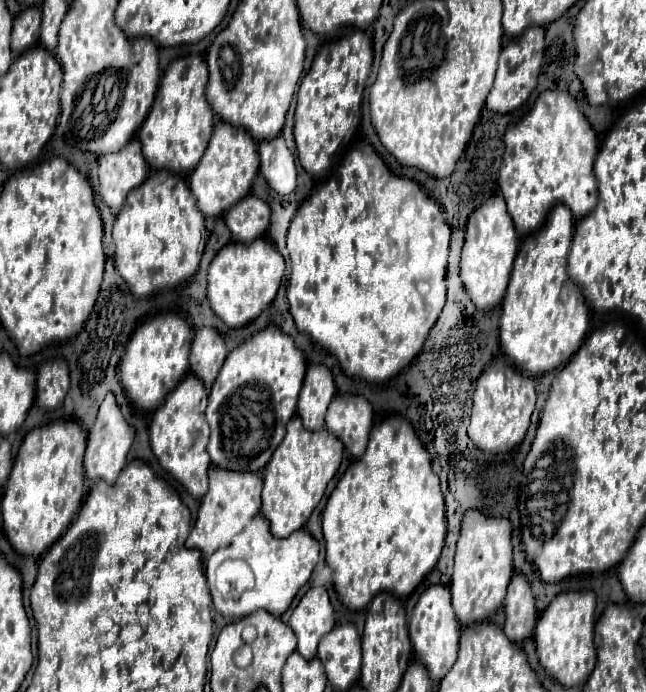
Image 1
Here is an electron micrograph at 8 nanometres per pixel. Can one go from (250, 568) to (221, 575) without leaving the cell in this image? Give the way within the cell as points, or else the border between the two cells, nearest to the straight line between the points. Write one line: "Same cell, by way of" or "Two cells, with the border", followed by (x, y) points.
Same cell, by way of (235, 572)

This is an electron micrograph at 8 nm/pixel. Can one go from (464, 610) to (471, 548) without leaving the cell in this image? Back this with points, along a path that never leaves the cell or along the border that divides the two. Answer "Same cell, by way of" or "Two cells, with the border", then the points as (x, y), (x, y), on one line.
Same cell, by way of (461, 593)

